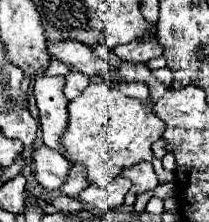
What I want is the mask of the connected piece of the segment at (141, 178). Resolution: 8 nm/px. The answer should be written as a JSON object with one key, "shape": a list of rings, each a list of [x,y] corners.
{"shape":[[[138,162],[138,166],[130,166],[130,170],[124,170],[122,174],[132,180],[132,194],[140,194],[158,186],[158,176],[150,162]]]}

